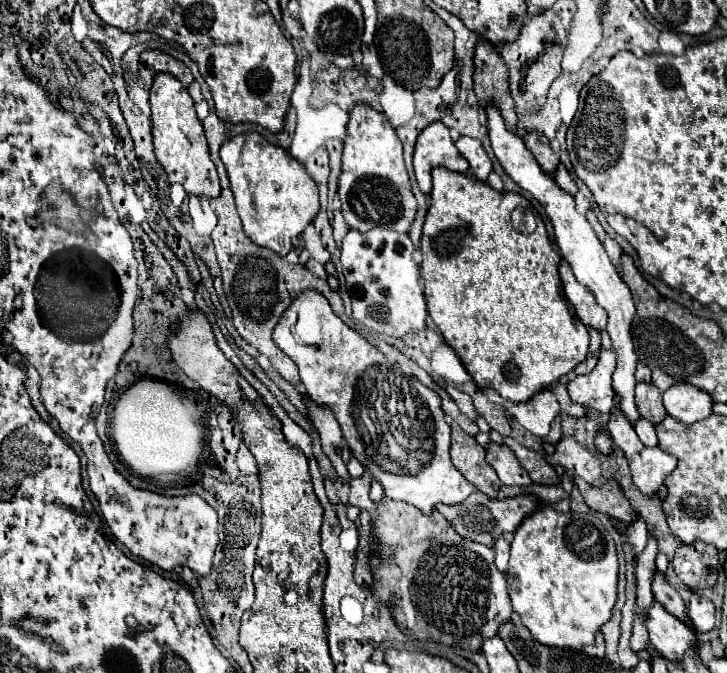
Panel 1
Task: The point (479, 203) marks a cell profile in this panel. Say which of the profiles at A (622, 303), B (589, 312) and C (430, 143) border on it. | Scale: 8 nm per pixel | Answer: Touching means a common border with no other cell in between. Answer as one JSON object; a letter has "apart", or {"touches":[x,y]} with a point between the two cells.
{"A":{"touches":[557,250]},"B":{"touches":[561,283]},"C":{"touches":[444,167]}}

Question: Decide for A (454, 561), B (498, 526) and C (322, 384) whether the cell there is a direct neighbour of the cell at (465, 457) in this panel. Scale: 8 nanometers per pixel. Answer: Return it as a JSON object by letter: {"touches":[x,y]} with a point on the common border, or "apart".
{"A":"apart","B":{"touches":[486,494]},"C":{"touches":[456,466]}}

